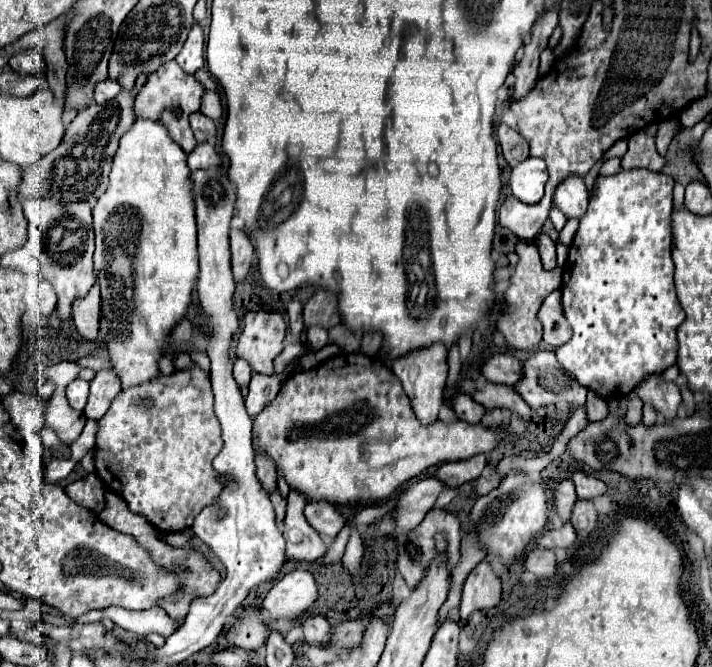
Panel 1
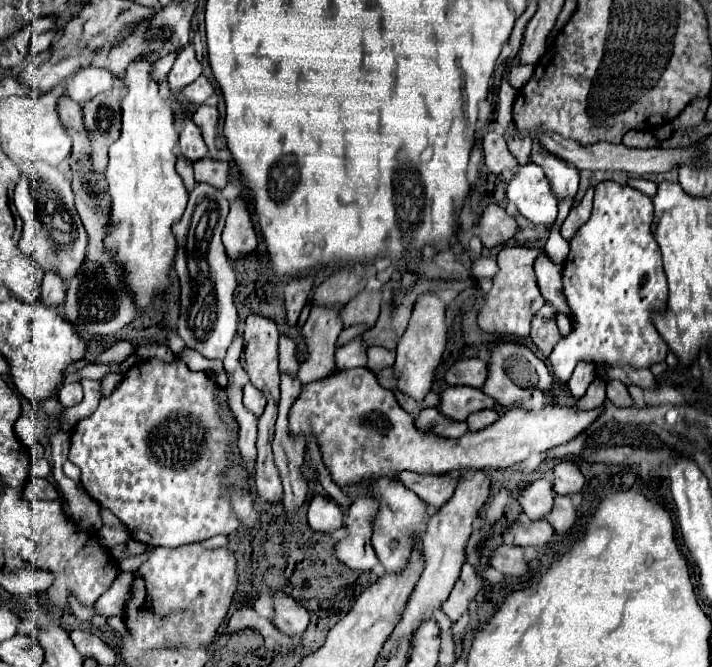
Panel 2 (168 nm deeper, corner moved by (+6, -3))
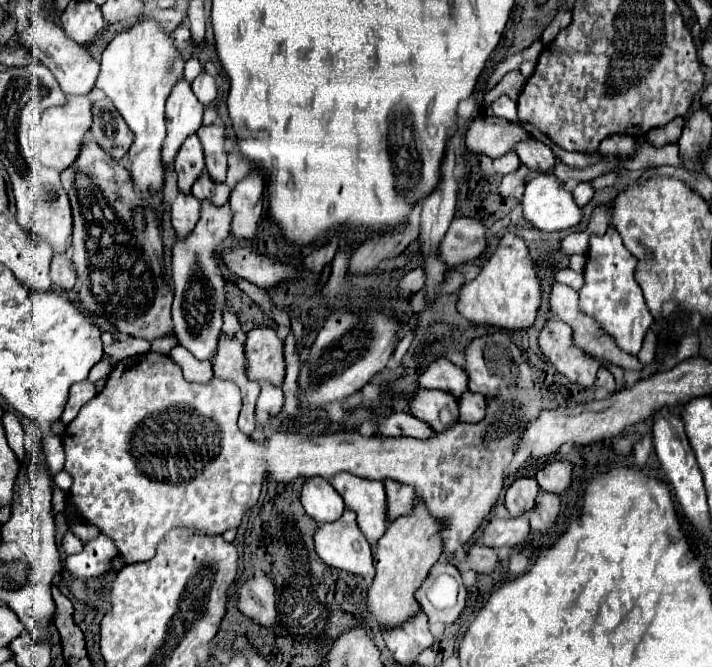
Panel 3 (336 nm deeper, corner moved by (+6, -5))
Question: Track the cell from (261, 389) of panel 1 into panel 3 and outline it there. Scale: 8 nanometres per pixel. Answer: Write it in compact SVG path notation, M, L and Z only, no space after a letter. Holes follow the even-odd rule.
M263 382L259 400L257 400L257 410L265 410L269 414L279 414L283 410L283 390L279 386L271 386L269 382Z

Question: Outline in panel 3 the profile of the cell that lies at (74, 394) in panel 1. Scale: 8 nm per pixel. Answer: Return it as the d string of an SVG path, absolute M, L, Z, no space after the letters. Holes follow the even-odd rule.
M79 382L79 384L71 386L71 390L69 390L69 402L67 402L65 410L63 410L61 420L65 424L69 424L79 414L81 406L87 404L95 394L97 394L97 386L93 382Z

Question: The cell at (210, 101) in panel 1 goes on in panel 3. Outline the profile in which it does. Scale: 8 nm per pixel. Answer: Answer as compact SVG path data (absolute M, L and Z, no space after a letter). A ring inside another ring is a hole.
M201 126L197 132L203 150L205 150L205 166L207 174L213 182L225 182L227 174L227 152L225 152L225 134L223 126Z

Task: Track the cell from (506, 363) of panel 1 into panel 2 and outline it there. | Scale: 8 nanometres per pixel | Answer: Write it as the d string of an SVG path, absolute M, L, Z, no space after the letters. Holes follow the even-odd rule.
M469 358L469 360L459 360L459 362L445 374L445 380L447 380L451 386L467 384L467 386L473 386L473 388L483 388L483 384L485 384L485 380L487 380L487 374L489 374L487 362L483 362L483 360L479 360L479 358Z

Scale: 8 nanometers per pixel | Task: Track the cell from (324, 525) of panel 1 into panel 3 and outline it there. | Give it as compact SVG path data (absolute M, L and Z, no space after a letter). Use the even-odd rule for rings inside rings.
M309 478L303 482L301 490L301 504L305 512L317 522L333 522L335 518L341 518L345 504L343 498L335 492L335 488L325 478Z

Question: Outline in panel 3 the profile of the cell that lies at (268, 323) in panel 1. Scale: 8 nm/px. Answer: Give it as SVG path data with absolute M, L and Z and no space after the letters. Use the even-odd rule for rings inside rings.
M259 326L247 334L245 342L247 372L251 380L267 380L275 386L283 384L285 378L285 358L283 340L273 328Z

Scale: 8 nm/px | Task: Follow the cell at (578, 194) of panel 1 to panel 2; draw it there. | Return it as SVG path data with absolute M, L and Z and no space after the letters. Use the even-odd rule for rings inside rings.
M541 150L541 152L533 152L531 160L535 164L539 164L549 180L551 192L559 198L559 200L567 200L567 198L575 198L577 194L577 186L579 186L579 172L575 166L567 164L565 160L559 160L557 156L551 156L549 152Z

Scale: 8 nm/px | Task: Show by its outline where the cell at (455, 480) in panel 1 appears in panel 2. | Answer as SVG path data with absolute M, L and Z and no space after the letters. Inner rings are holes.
M401 472L399 480L413 490L419 498L423 498L429 506L443 506L455 492L459 484L459 476L441 474L441 476L423 476L415 472Z

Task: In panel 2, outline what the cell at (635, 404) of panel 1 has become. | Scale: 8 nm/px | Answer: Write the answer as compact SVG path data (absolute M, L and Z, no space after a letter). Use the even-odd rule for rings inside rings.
M619 380L607 382L607 398L619 408L627 408L627 406L633 404L633 398L629 396L627 386L623 382L619 382Z

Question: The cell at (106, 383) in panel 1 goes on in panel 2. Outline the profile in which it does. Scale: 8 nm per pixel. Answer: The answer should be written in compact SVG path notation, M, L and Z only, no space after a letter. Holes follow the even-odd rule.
M107 374L105 378L101 378L101 396L107 398L119 386L121 380L123 380L121 374Z

